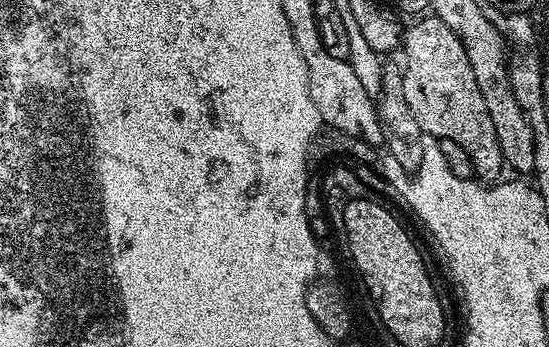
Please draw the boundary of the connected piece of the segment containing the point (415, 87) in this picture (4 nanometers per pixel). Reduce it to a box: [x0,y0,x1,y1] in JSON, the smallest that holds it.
[403,17,505,180]

